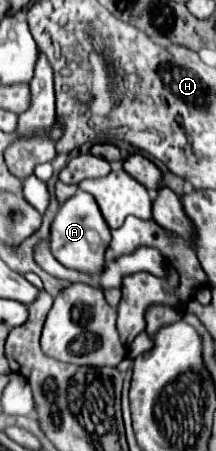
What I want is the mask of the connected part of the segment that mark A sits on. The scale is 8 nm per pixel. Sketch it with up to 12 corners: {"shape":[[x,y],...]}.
{"shape":[[79,189],[51,223],[49,249],[67,269],[99,275],[111,229]]}

